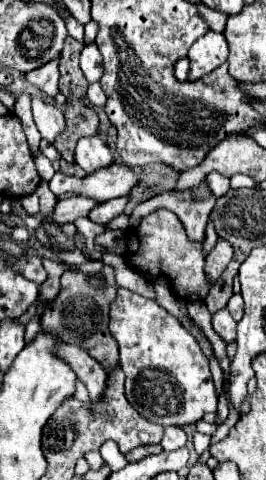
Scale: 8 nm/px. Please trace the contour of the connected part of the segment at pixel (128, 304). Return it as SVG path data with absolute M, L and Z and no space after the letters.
M120 287L110 305L110 335L118 343L120 367L126 373L126 399L142 417L164 427L184 427L198 423L206 413L216 413L218 397L208 359L180 321L156 301Z

